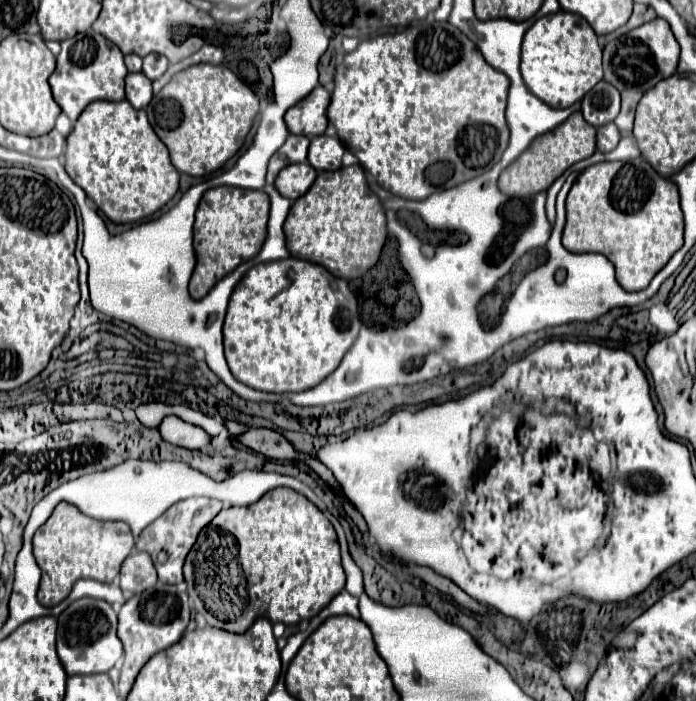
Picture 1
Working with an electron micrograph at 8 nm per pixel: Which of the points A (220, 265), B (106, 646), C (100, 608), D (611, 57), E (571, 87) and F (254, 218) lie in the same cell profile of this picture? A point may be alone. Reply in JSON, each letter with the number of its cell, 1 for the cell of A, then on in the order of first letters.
{"A":1,"B":2,"C":2,"D":3,"E":4,"F":1}

